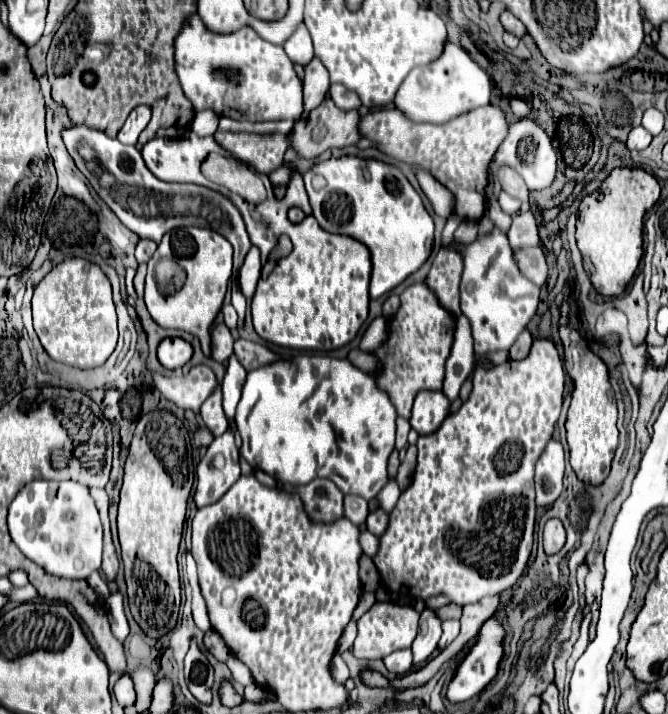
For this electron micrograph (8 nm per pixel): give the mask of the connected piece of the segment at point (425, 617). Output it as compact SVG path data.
M426 608L420 616L420 630L416 640L412 642L412 654L414 654L414 664L422 664L426 662L432 652L438 648L438 640L440 640L440 620L436 618L434 610Z

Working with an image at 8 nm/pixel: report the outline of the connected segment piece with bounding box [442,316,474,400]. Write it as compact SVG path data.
M458 316L456 322L456 334L454 334L454 346L450 352L450 358L446 362L446 378L442 392L450 398L458 398L458 388L468 378L468 374L474 370L474 340L472 340L472 328L466 316Z

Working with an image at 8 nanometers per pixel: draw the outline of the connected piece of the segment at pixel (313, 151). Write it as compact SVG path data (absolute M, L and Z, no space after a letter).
M330 98L310 112L302 130L292 130L292 146L300 158L318 158L330 148L344 148L356 144L362 136L358 132L358 112L340 110Z

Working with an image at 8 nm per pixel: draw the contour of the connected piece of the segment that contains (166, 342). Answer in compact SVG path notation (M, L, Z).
M164 338L158 346L158 360L164 368L182 368L192 358L192 346L182 338Z

